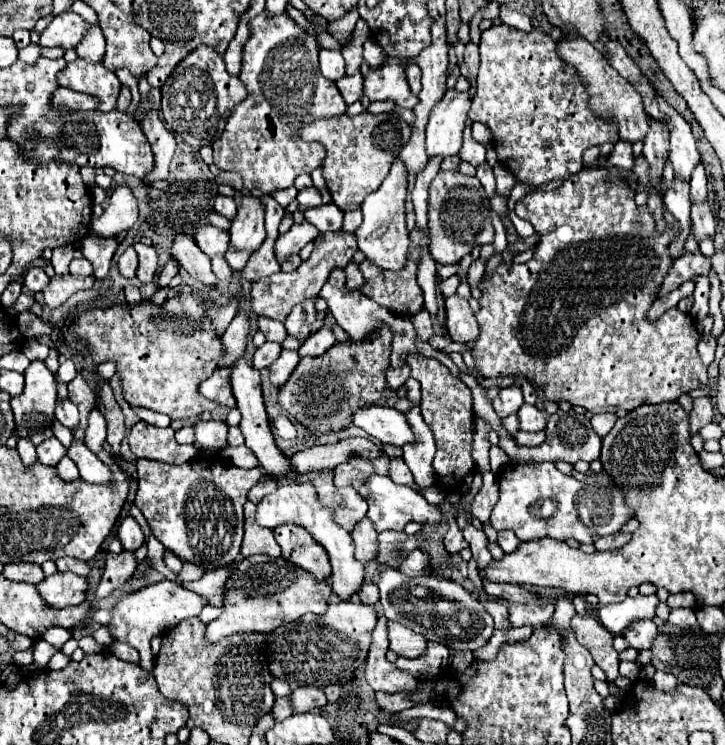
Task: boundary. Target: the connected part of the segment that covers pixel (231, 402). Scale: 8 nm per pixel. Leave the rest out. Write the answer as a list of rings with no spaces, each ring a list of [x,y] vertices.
[[[218,367],[214,375],[210,375],[200,385],[200,393],[224,407],[236,407],[236,399],[232,395],[232,387],[228,387],[228,375],[232,373],[232,367]]]

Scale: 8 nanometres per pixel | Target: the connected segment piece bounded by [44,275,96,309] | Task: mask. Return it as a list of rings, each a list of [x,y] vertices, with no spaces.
[[[54,275],[50,283],[44,287],[44,301],[50,309],[60,307],[68,297],[76,291],[90,289],[94,285],[94,277],[78,277],[78,275]]]

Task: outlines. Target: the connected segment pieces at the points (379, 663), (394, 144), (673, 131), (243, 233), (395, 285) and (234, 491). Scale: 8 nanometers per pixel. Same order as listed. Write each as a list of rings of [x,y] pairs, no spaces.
[[[376,603],[374,609],[378,611],[378,625],[372,633],[372,645],[366,659],[366,681],[374,691],[384,693],[416,693],[420,689],[420,677],[408,671],[400,671],[394,663],[386,659],[388,653],[388,631],[386,631],[386,617],[382,605]]]
[[[362,111],[356,117],[340,115],[332,119],[316,119],[300,127],[298,137],[304,141],[318,141],[326,147],[326,159],[322,163],[324,181],[334,197],[334,203],[342,211],[360,207],[364,197],[380,187],[390,171],[392,161],[398,157],[400,147],[410,139],[410,127],[404,119],[392,113],[368,113]]]
[[[652,85],[656,97],[658,97],[658,103],[660,103],[660,111],[664,111],[668,115],[668,129],[670,129],[670,151],[668,151],[668,159],[672,161],[674,165],[674,171],[690,181],[690,175],[694,171],[694,167],[700,163],[700,153],[696,149],[696,143],[694,143],[694,137],[692,137],[692,131],[690,131],[690,125],[684,121],[684,117],[672,109],[656,91],[656,87]]]
[[[242,197],[236,219],[232,219],[228,233],[232,247],[256,251],[266,239],[264,203],[256,197]]]
[[[416,227],[412,231],[412,245],[410,245],[408,265],[402,271],[386,271],[386,269],[380,269],[374,263],[368,263],[368,259],[360,263],[360,269],[362,269],[364,277],[366,277],[366,285],[360,291],[364,295],[368,295],[370,299],[374,299],[376,303],[380,303],[382,307],[388,307],[388,311],[392,311],[394,315],[408,317],[408,319],[414,317],[424,307],[423,294],[420,285],[416,283],[416,259],[420,259],[420,251],[422,251],[420,243],[430,243],[430,239],[428,239],[428,235],[424,235],[424,231],[420,231]]]
[[[196,455],[192,461],[184,465],[170,465],[152,459],[138,459],[138,493],[136,505],[142,511],[144,519],[148,521],[154,537],[172,553],[176,553],[182,561],[190,561],[202,565],[204,569],[216,569],[230,565],[240,555],[242,545],[242,527],[244,527],[244,513],[242,507],[248,501],[248,491],[262,481],[264,471],[260,467],[254,469],[240,469],[220,455]]]

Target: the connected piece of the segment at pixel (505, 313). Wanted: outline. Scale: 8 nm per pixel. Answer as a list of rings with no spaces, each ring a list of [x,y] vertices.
[[[582,169],[576,175],[570,175],[564,185],[556,191],[534,191],[522,197],[516,203],[516,215],[520,219],[526,219],[534,225],[534,231],[540,235],[538,245],[534,247],[534,257],[522,265],[498,265],[490,277],[482,277],[480,281],[480,311],[476,313],[476,321],[480,325],[480,339],[476,339],[472,347],[472,357],[476,369],[482,373],[482,377],[510,377],[514,373],[526,375],[530,381],[534,381],[550,401],[560,403],[568,401],[570,405],[580,405],[590,413],[616,413],[618,409],[632,411],[644,403],[664,403],[664,401],[678,401],[682,393],[688,393],[698,387],[706,387],[708,383],[708,367],[702,363],[698,355],[698,341],[702,335],[696,329],[696,319],[690,313],[682,313],[678,309],[668,309],[660,319],[648,319],[648,307],[656,301],[660,283],[664,281],[664,275],[668,275],[668,267],[672,267],[674,259],[668,255],[672,239],[676,239],[676,219],[668,215],[664,207],[664,221],[666,229],[660,233],[656,231],[656,219],[654,213],[648,207],[638,207],[634,203],[636,191],[628,185],[628,181],[622,179],[620,171],[616,169]]]

